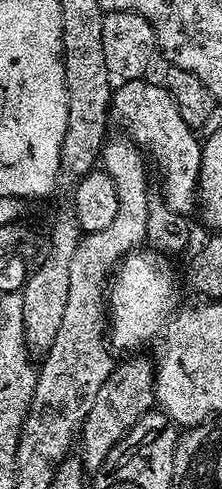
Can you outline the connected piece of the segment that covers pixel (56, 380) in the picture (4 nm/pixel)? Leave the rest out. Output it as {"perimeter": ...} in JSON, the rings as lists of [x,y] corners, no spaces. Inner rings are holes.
{"perimeter":[[[124,135],[119,136],[113,141],[112,138],[105,140],[102,150],[103,172],[110,175],[114,191],[118,191],[118,215],[114,215],[114,223],[110,223],[106,231],[84,233],[74,251],[74,259],[70,259],[70,299],[66,299],[66,315],[62,315],[62,327],[58,327],[54,343],[50,343],[48,352],[43,354],[41,361],[44,362],[39,362],[34,399],[20,432],[18,449],[28,449],[28,453],[32,453],[32,449],[52,449],[52,445],[66,445],[72,449],[74,438],[79,434],[90,407],[94,407],[98,391],[102,391],[102,383],[106,383],[114,368],[113,354],[106,344],[106,290],[110,285],[110,274],[117,264],[146,238],[146,211],[150,196],[148,173],[144,170],[145,154],[135,141]]]}

